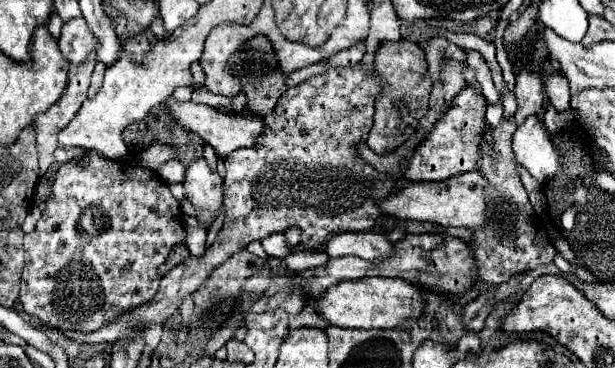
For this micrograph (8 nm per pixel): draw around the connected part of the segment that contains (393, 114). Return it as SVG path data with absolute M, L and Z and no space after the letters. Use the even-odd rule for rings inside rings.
M408 40L384 42L376 52L374 68L374 72L384 80L384 94L376 100L374 124L366 144L376 154L386 154L402 146L414 134L418 120L428 112L428 98L434 82L428 76L424 50Z

